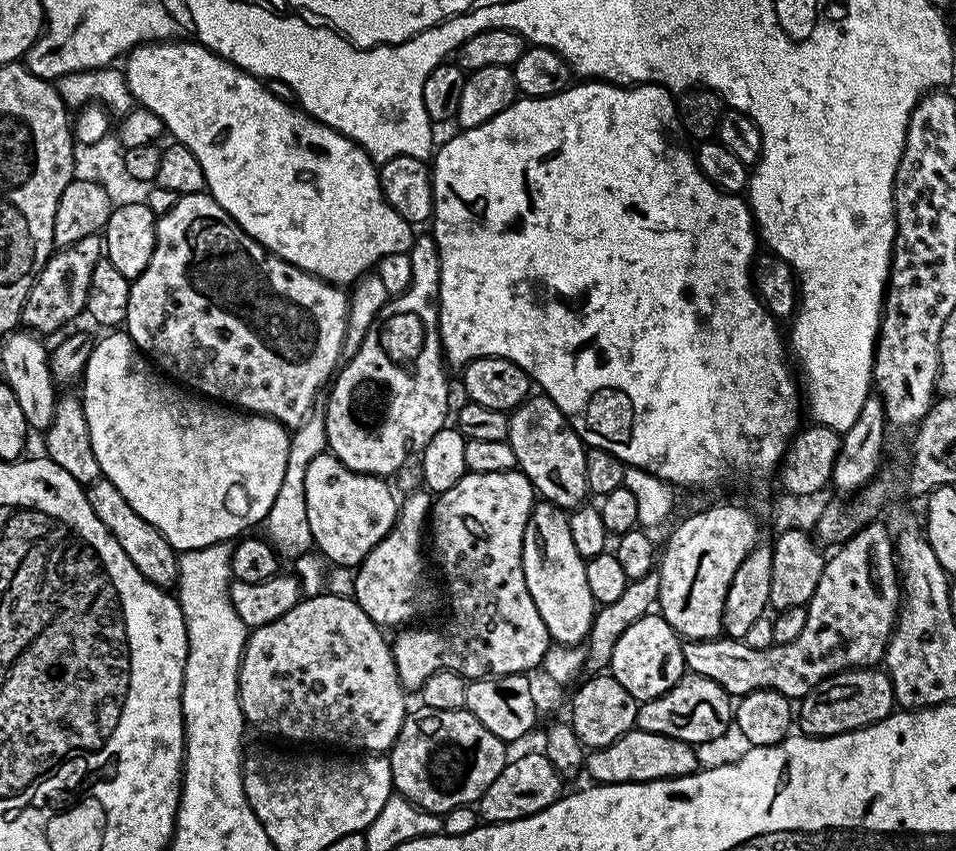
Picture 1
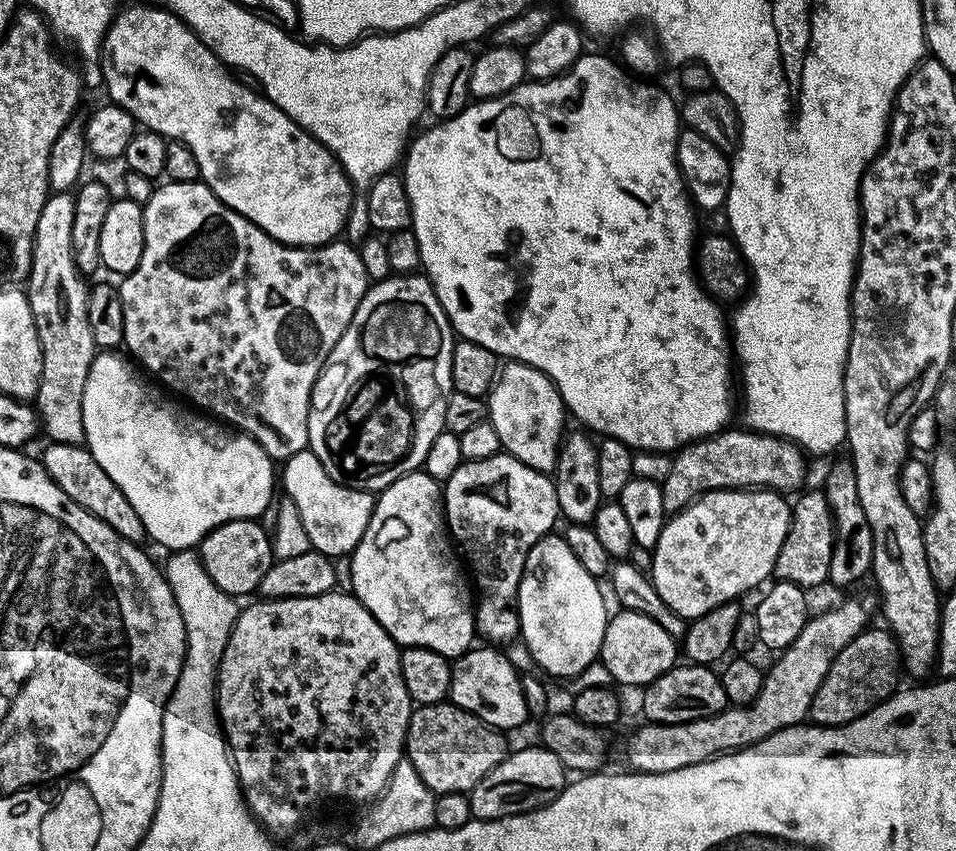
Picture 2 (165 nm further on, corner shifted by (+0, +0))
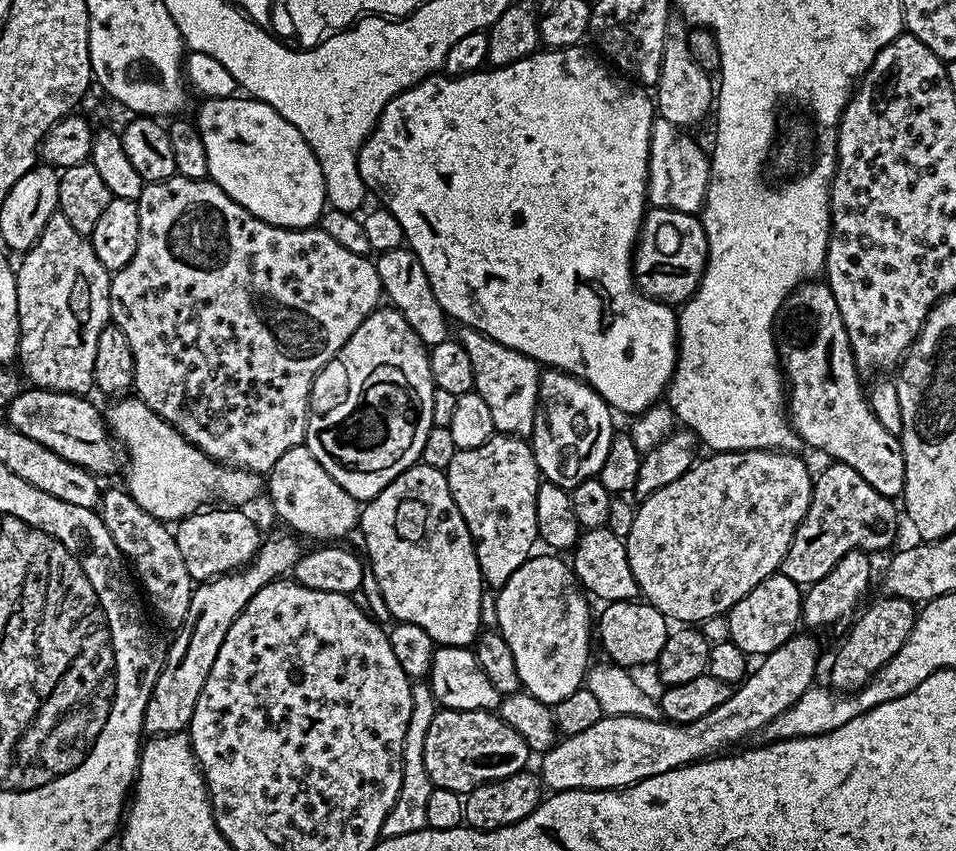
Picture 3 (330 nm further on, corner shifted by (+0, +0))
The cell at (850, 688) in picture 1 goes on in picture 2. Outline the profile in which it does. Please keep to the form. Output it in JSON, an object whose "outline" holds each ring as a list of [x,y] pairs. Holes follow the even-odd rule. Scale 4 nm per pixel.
{"outline":[[[869,627],[858,633],[840,651],[838,658],[834,658],[826,678],[822,678],[822,686],[818,686],[812,699],[811,723],[835,726],[854,722],[897,691],[896,679],[899,676],[902,676],[902,661],[900,645],[897,644],[895,636],[887,627]]]}

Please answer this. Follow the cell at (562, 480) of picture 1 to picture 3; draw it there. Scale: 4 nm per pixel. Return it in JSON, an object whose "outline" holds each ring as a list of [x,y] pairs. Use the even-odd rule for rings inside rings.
{"outline":[[[464,326],[459,331],[460,345],[470,354],[470,363],[474,366],[474,391],[486,402],[486,406],[494,418],[496,432],[517,438],[531,437],[536,417],[536,403],[540,397],[541,365],[518,350],[510,350],[510,346],[502,346],[502,342],[494,342],[494,338],[482,334],[478,330]]]}

